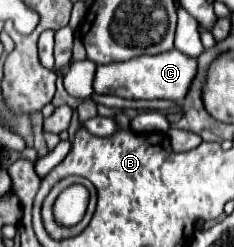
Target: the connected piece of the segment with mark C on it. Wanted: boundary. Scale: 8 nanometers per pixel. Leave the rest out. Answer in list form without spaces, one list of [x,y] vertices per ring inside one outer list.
[[[171,49],[159,55],[133,57],[131,61],[121,61],[115,65],[99,65],[93,89],[95,93],[109,93],[123,99],[169,99],[179,103],[187,97],[195,77],[197,77],[197,59],[183,55],[177,49]]]

